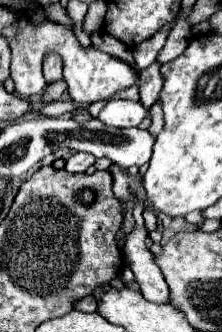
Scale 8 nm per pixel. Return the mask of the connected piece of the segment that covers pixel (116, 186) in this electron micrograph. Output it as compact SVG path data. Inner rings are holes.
M113 164L109 168L109 172L113 174L113 192L115 192L115 196L119 200L123 200L123 198L127 200L127 196L131 196L131 192L129 192L129 176L125 176L117 164Z

